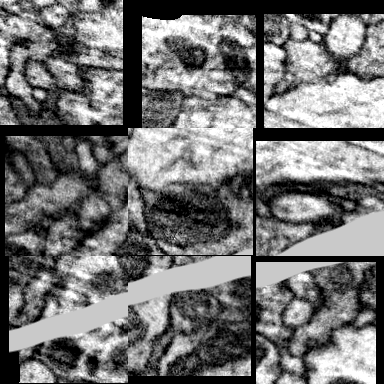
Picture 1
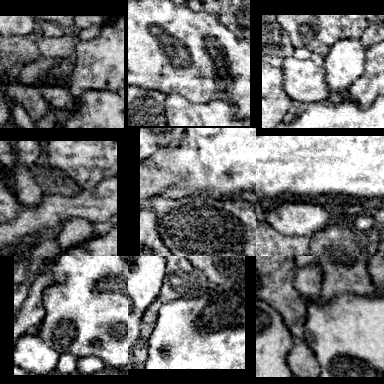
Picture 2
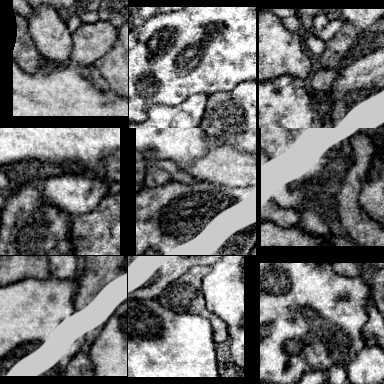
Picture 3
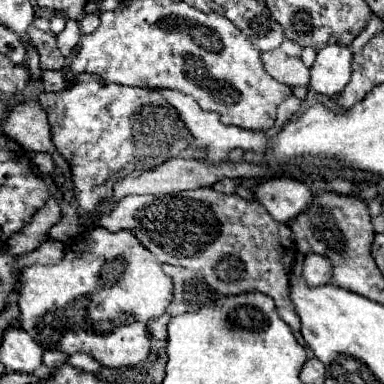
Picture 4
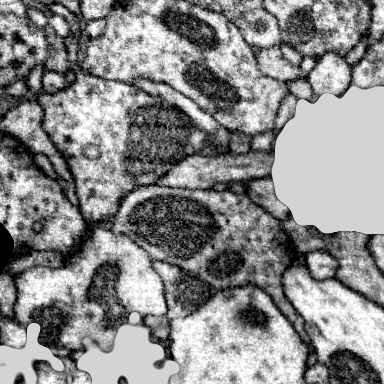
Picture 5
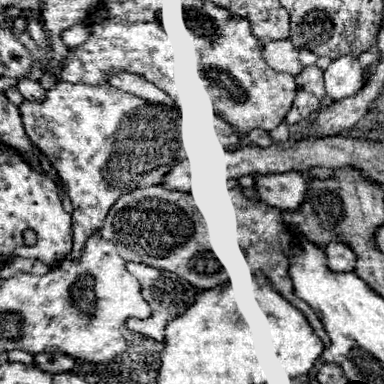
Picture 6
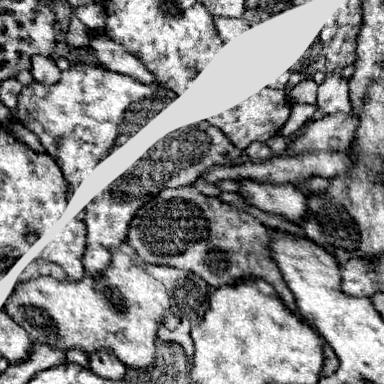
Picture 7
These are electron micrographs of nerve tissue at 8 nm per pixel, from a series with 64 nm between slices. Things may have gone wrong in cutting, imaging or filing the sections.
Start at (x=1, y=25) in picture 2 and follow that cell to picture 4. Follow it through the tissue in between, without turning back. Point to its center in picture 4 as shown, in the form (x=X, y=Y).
(x=13, y=10)

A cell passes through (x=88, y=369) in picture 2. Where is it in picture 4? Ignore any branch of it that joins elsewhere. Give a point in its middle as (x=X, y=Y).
(x=81, y=362)

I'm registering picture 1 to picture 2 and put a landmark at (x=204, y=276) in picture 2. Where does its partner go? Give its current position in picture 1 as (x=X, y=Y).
(x=214, y=297)

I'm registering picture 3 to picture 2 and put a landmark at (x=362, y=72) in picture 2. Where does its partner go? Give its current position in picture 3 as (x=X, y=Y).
(x=28, y=31)

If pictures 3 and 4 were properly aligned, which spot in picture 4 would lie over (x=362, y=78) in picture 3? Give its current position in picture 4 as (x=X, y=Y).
(x=15, y=79)

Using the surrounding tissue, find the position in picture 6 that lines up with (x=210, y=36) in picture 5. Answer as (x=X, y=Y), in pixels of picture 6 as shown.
(x=223, y=33)

